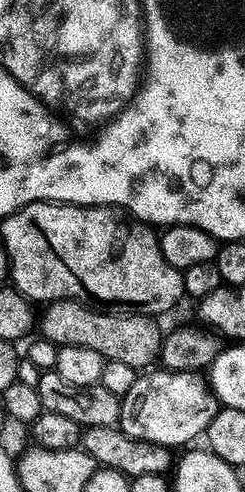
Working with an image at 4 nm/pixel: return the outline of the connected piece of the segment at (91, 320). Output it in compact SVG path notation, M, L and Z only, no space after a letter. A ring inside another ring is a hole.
M56 299L45 304L41 310L37 330L41 338L57 343L59 347L84 345L88 349L96 349L96 353L103 355L107 361L121 361L135 369L146 369L158 363L164 331L158 328L157 318L119 313L113 309L95 309L76 299Z

